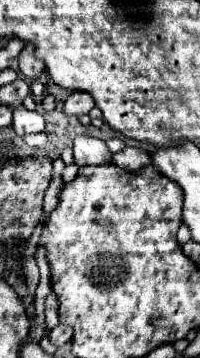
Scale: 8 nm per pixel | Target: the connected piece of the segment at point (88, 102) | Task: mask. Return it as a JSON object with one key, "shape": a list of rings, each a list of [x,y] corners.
{"shape":[[[73,92],[65,102],[63,102],[63,112],[67,116],[81,116],[87,114],[93,108],[93,98],[89,92]]]}

